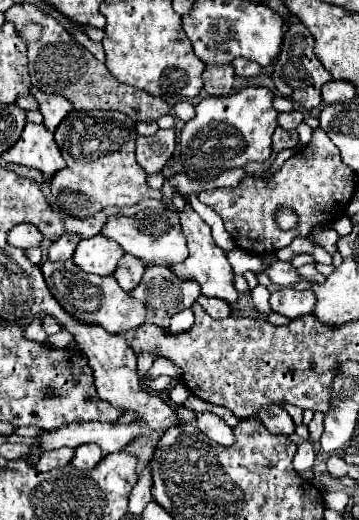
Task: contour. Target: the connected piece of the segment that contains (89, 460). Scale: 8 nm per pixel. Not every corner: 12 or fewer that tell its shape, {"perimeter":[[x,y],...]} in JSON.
{"perimeter":[[83,444],[75,448],[71,464],[91,470],[99,464],[99,446]]}

